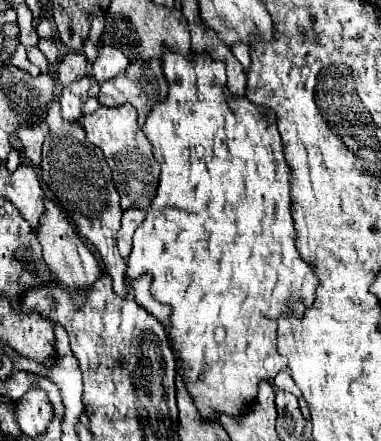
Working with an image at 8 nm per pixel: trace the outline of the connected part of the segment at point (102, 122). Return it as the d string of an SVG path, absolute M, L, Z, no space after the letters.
M123 104L117 108L99 106L93 114L83 116L81 120L87 140L103 150L105 160L113 172L113 182L117 188L117 194L121 196L121 208L139 208L147 210L157 194L159 184L159 164L153 156L153 146L145 138L141 126L137 124L137 112L131 104Z

